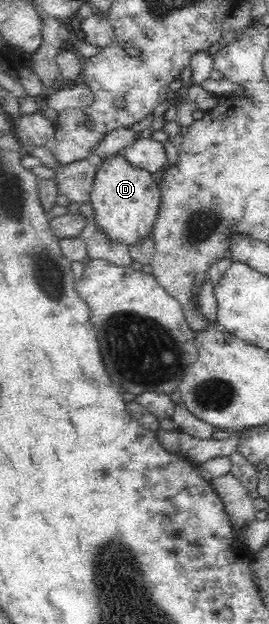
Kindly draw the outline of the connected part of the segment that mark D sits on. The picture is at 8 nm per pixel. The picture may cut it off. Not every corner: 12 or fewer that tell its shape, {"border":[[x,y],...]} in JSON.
{"border":[[122,152],[89,201],[98,230],[128,249],[153,233],[158,178]]}

